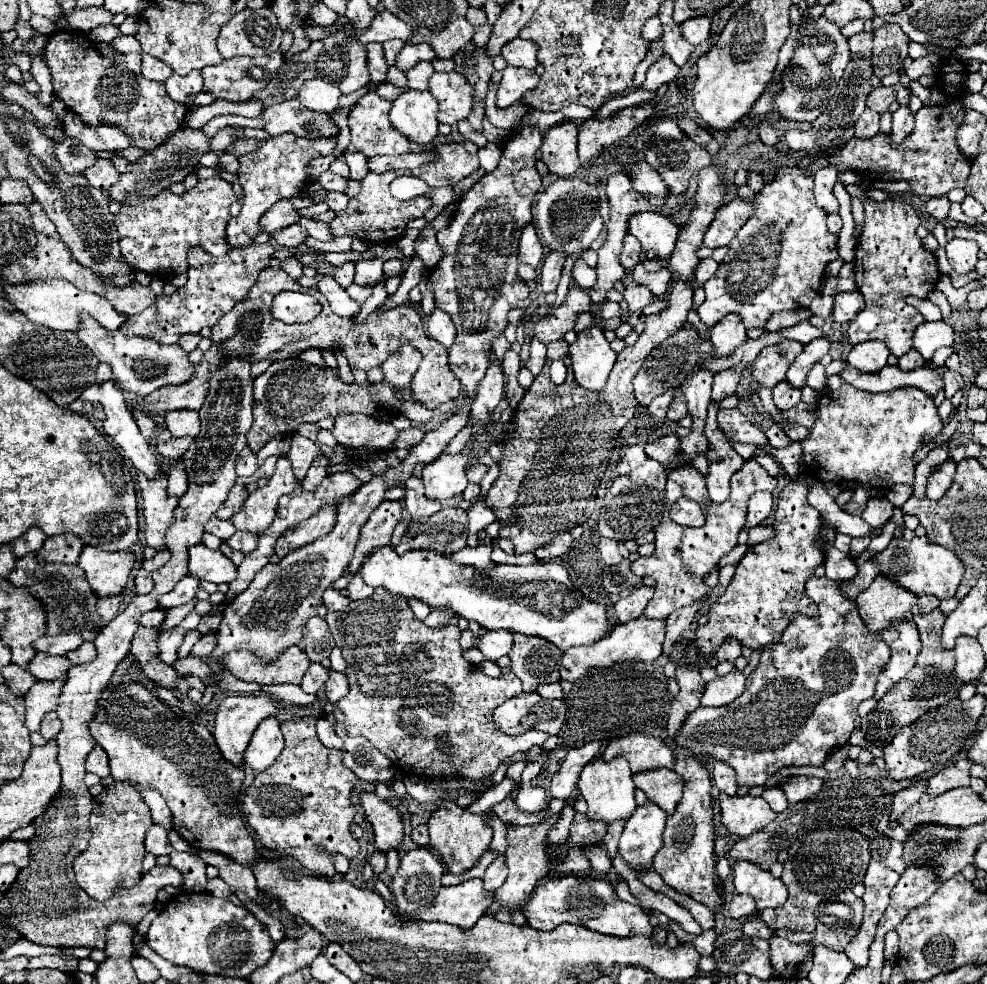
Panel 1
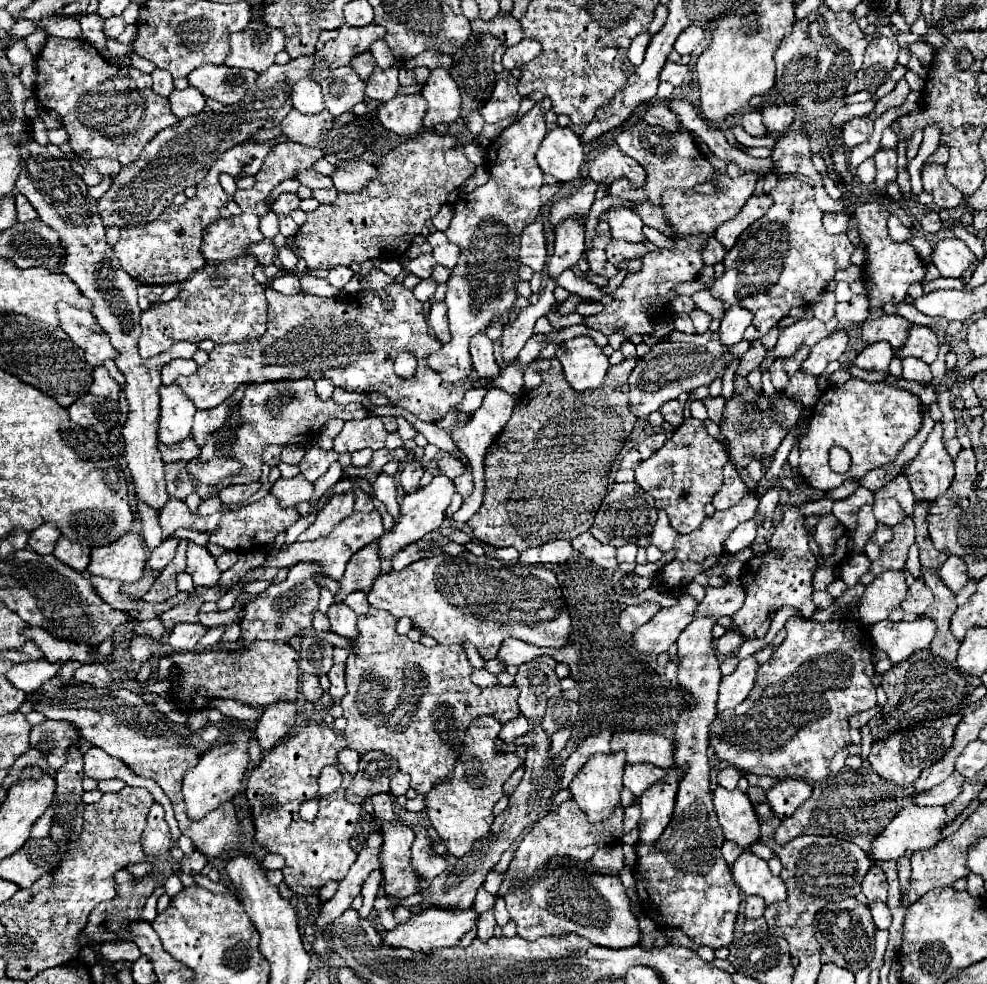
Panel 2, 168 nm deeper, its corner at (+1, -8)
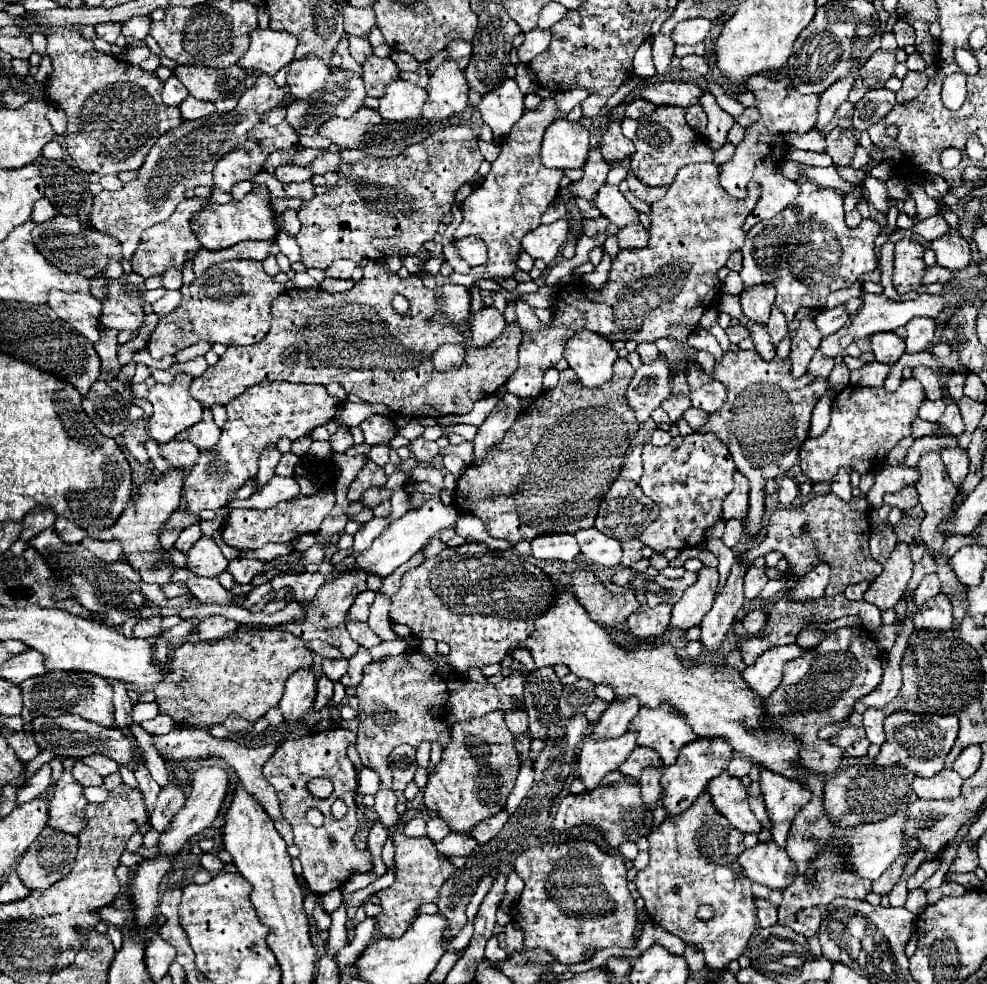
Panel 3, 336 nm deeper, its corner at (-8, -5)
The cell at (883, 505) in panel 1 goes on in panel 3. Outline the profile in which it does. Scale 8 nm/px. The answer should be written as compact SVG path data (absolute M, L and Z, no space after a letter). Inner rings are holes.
M909 485L909 487L901 489L899 493L887 493L887 495L883 497L883 503L885 503L887 507L891 507L891 509L893 509L893 507L897 507L897 509L901 509L901 511L913 509L913 507L919 503L915 485Z

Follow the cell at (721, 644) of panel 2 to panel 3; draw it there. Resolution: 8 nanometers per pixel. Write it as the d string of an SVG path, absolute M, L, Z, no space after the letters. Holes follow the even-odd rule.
M757 609L757 611L751 611L743 617L743 627L745 627L745 633L747 637L753 637L761 631L763 627L763 619L765 619L765 611L763 609Z

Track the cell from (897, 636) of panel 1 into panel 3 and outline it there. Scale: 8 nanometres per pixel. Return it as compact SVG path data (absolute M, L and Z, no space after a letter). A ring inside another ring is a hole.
M939 593L935 597L935 605L929 607L929 609L919 609L913 617L913 623L915 623L915 631L919 629L935 629L935 631L945 631L945 629L951 629L951 603L949 599Z

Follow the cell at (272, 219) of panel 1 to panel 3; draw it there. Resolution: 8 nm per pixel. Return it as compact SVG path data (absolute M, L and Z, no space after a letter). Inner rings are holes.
M305 181L305 183L287 183L287 185L285 185L285 193L287 193L289 197L301 199L301 201L307 201L307 199L311 199L311 197L315 195L311 181Z

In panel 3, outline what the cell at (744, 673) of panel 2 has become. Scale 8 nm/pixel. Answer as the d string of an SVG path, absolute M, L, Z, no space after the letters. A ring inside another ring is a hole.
M783 645L779 649L769 649L767 653L763 653L763 657L759 657L759 661L755 661L755 665L749 665L743 671L743 679L747 681L747 685L751 685L751 689L755 689L755 693L759 693L759 697L765 699L767 693L771 693L781 683L783 663L803 653L805 649L797 645Z

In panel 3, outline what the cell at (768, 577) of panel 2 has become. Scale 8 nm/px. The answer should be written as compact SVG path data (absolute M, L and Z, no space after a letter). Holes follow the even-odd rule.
M820 563L818 566L808 572L805 577L801 577L795 587L789 589L789 597L795 601L811 601L823 597L823 591L829 583L830 567L826 563Z

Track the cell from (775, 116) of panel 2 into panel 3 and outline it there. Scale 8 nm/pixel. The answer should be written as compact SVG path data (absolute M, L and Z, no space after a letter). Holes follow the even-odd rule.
M755 75L747 81L747 89L755 93L757 103L755 107L761 111L761 119L745 129L745 139L741 145L737 145L735 155L731 161L723 163L720 169L719 183L732 196L739 199L747 196L748 182L755 181L761 185L761 199L751 211L751 215L743 223L743 231L749 231L755 223L763 219L771 219L777 213L781 213L799 193L799 185L795 181L789 181L787 177L777 171L777 159L783 159L785 143L781 139L781 131L797 131L805 133L815 127L817 119L817 95L801 95L793 89L791 81L787 77L783 79L769 79L765 75Z

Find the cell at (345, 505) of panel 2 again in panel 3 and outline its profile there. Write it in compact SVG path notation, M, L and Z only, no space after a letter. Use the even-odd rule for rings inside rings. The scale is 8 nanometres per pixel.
M369 461L369 463L363 467L363 471L357 475L357 479L351 483L349 493L347 493L347 499L349 499L351 503L355 503L355 501L359 501L359 499L363 497L363 493L365 493L367 489L371 489L371 487L383 487L385 481L387 481L387 477L385 477L383 469L381 469L379 465L375 465L373 461Z

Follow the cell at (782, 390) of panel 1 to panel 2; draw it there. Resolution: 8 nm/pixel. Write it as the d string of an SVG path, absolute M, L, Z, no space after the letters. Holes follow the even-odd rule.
M798 370L798 372L790 378L788 388L786 388L784 392L786 392L790 398L802 402L806 408L808 408L808 406L814 406L814 404L818 402L818 396L820 396L820 392L818 392L818 376L812 376L812 374L808 374L808 372Z

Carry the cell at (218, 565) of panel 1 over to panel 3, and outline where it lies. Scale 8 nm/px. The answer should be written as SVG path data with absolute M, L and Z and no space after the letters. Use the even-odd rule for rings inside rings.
M201 537L187 553L187 559L189 559L187 567L195 575L203 575L203 577L219 577L229 565L229 561L225 559L225 555L221 553L221 549L215 545L211 537Z

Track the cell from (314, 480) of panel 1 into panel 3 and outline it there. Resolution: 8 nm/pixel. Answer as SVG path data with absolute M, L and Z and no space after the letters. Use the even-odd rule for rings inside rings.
M341 427L333 437L331 437L331 451L333 455L335 453L347 453L349 447L353 447L353 439L351 439L351 433L349 433L349 427Z

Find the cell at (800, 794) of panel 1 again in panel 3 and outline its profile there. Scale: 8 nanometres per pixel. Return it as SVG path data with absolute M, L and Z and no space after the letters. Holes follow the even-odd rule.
M761 769L761 791L765 797L765 807L773 823L773 841L785 849L791 823L799 809L811 801L811 791L805 789L801 781L783 777L769 769Z

